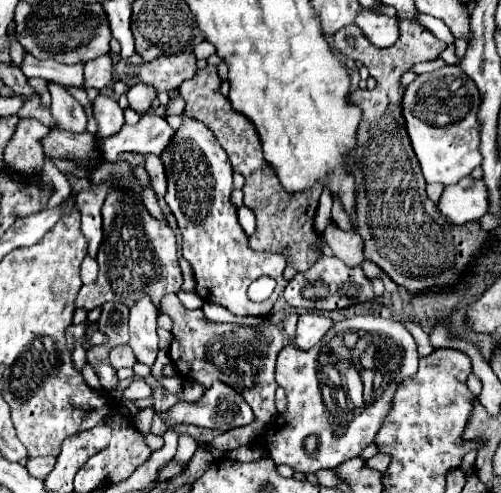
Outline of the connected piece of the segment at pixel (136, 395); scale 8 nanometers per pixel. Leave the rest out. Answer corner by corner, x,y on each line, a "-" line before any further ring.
134,377
132,385
130,385
130,387
126,387
126,389
122,391
122,397
124,397
124,399
128,399
128,401
146,399
146,397
150,397
150,395
152,395
150,385
148,385
144,379
140,379
140,377

